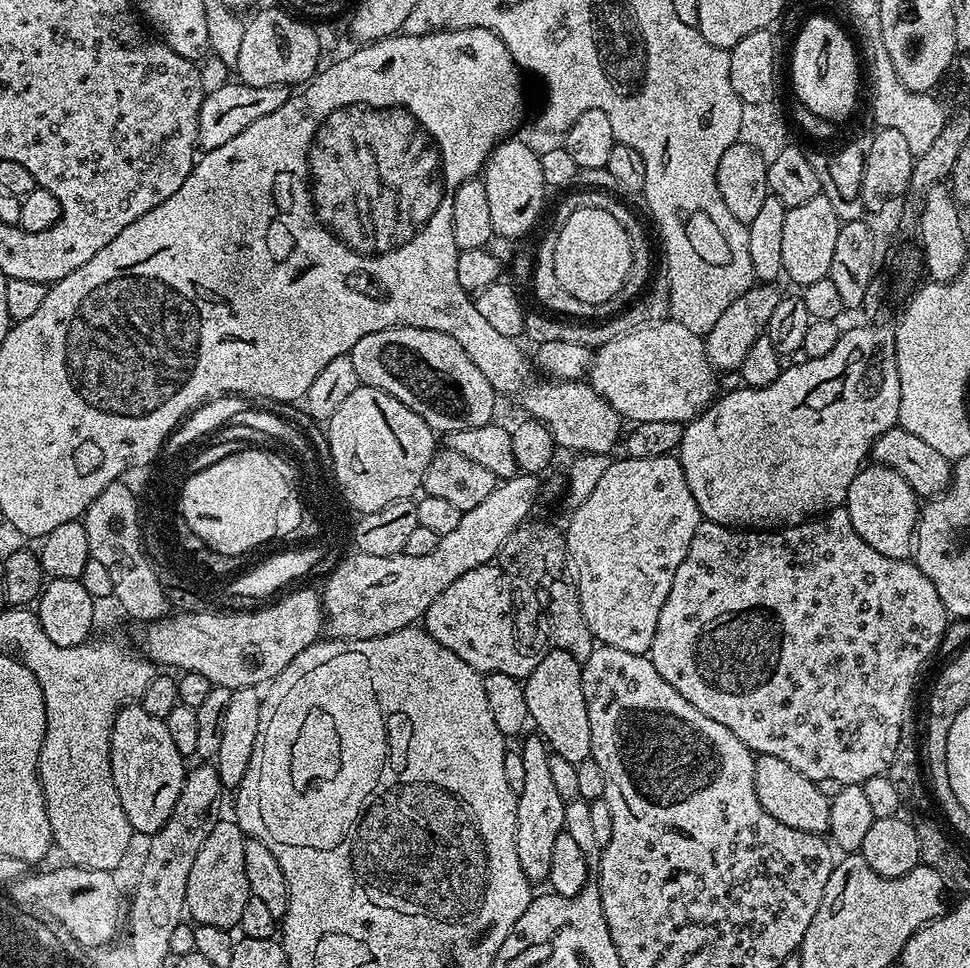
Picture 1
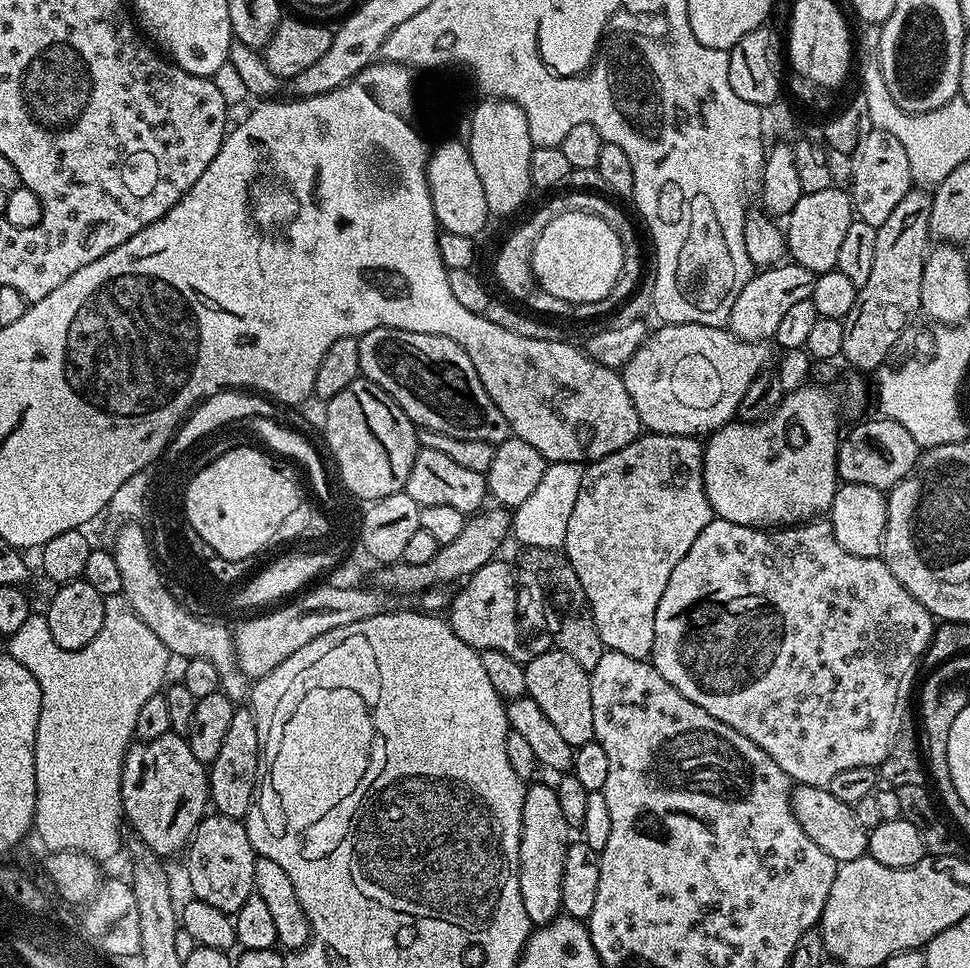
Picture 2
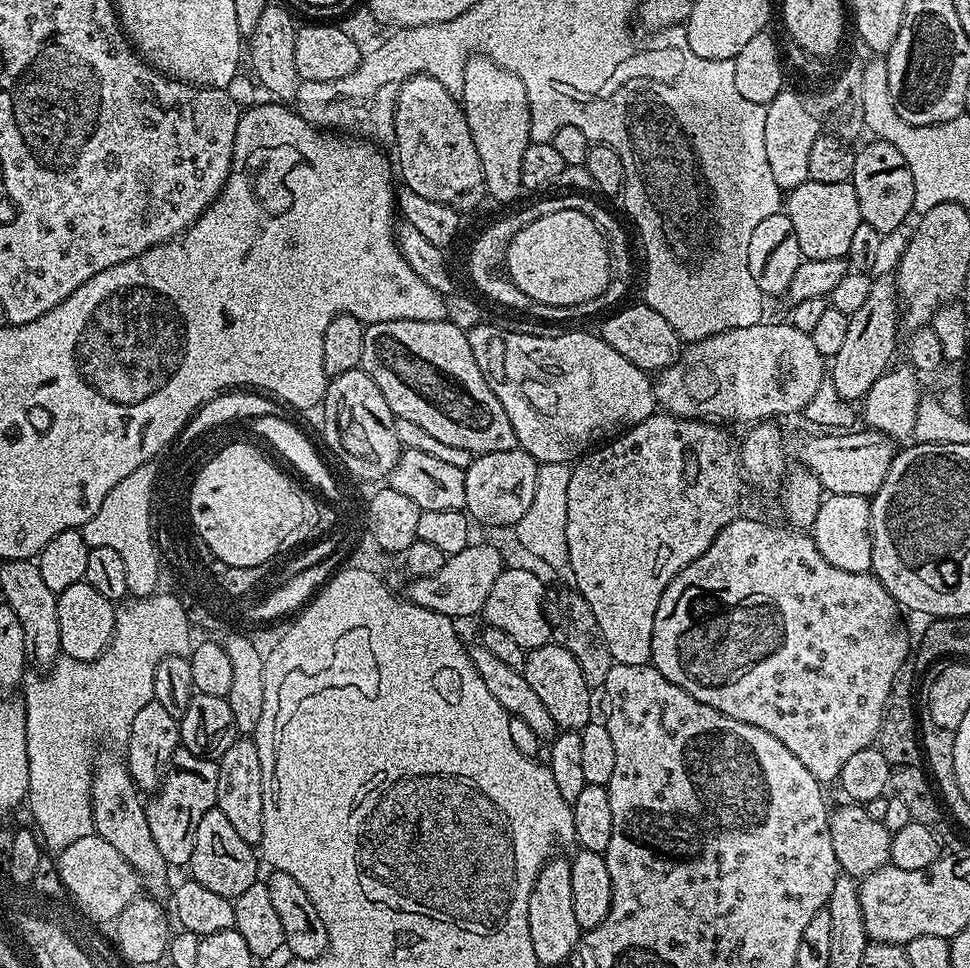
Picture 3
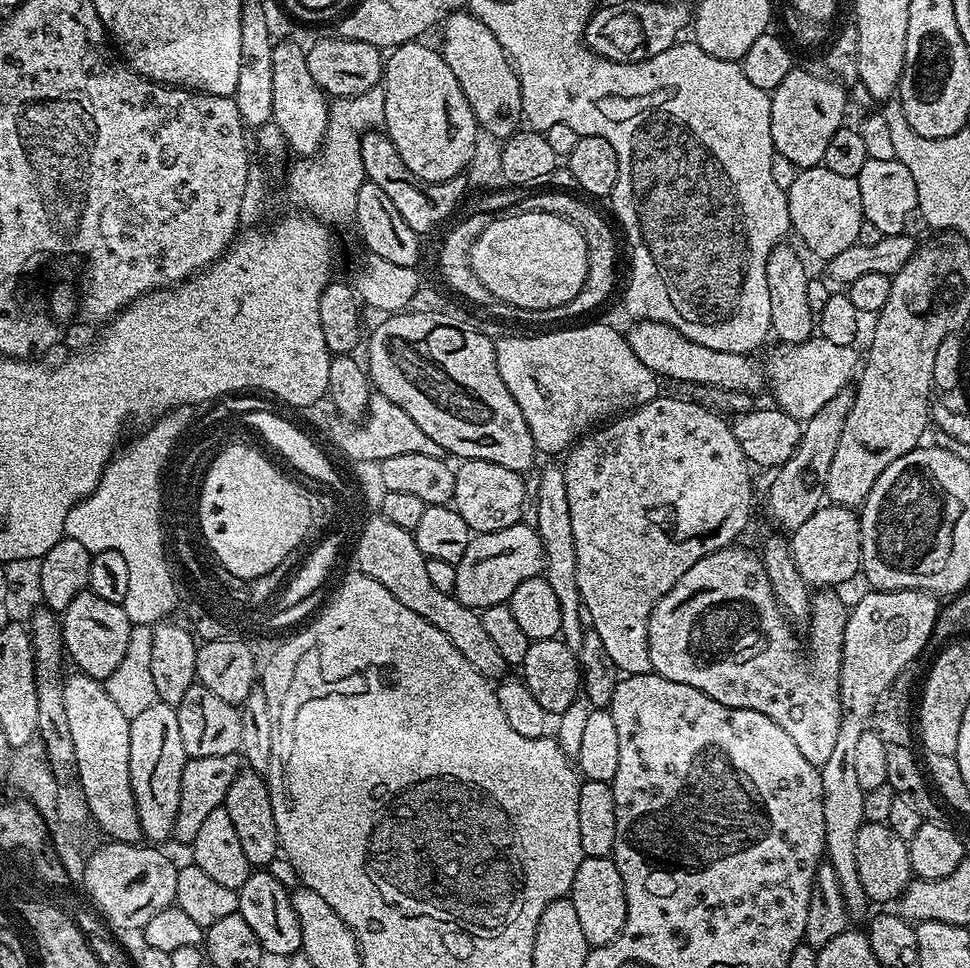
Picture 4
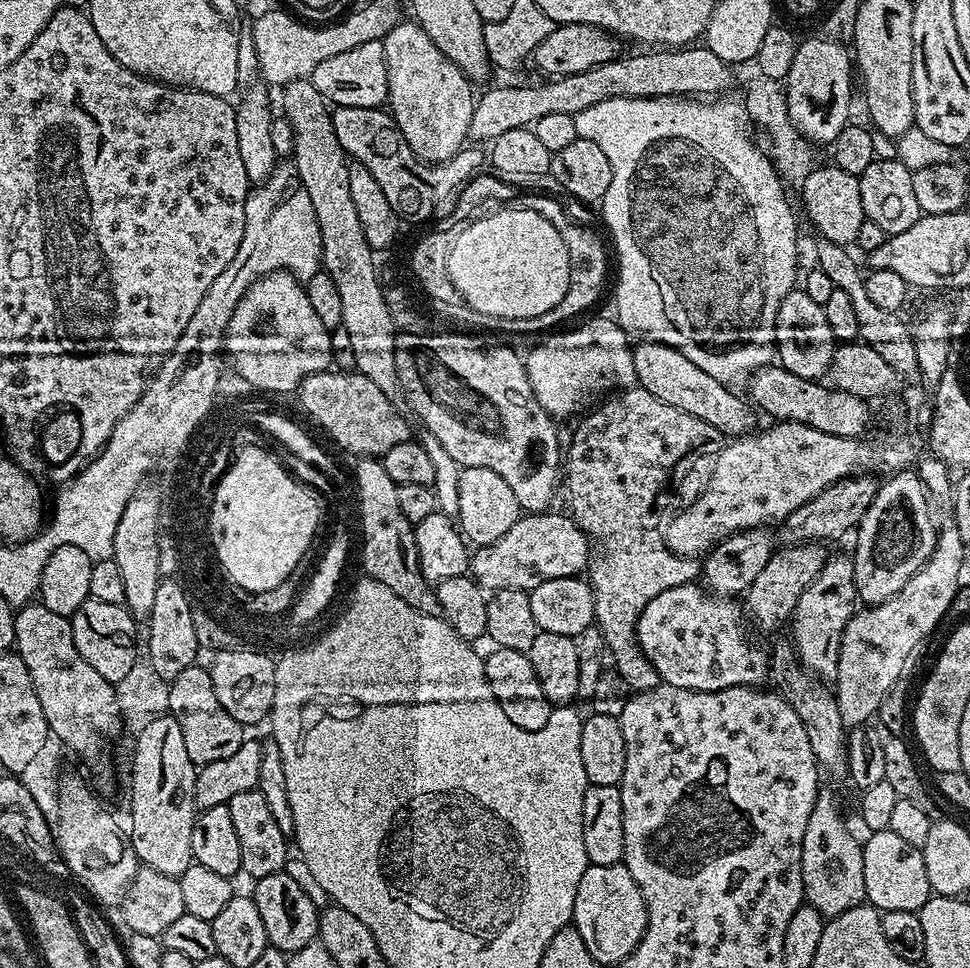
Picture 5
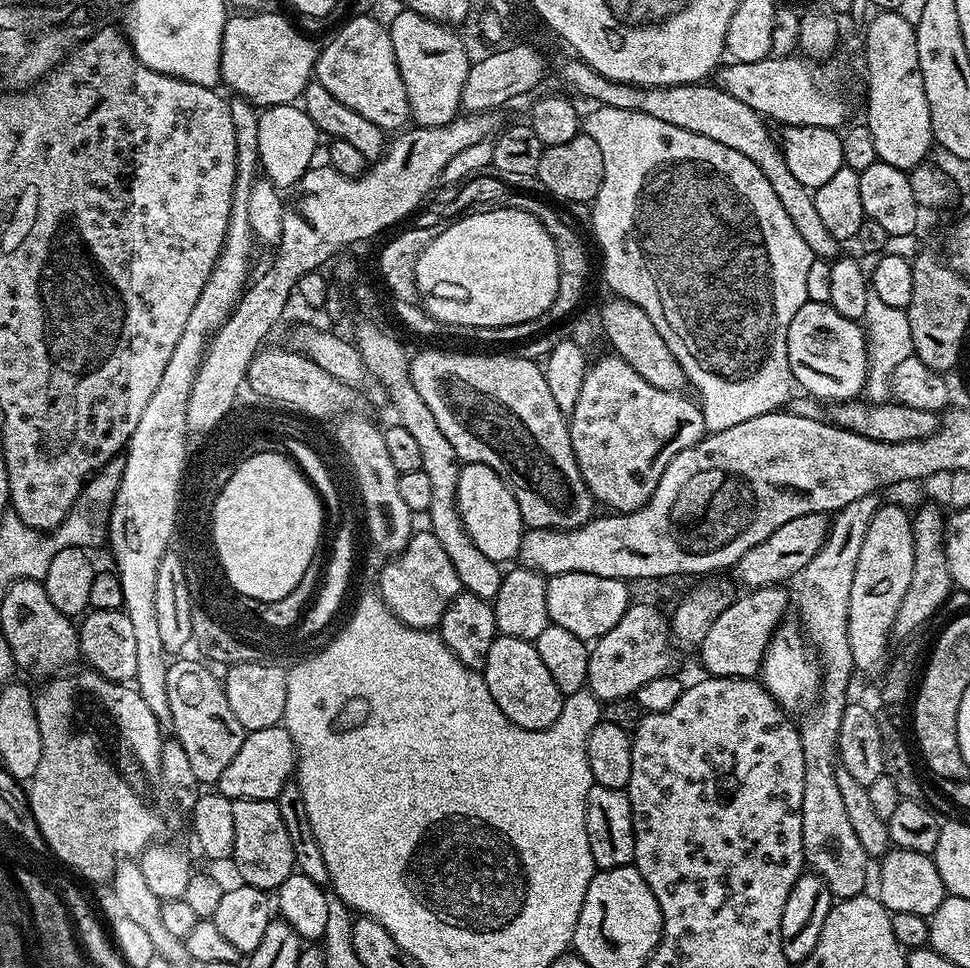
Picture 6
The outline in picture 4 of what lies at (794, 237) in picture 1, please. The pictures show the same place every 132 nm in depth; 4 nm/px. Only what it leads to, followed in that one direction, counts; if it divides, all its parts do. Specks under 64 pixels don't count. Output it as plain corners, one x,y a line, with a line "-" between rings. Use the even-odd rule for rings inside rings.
817,166
801,168
795,173
792,185
787,185
788,222
793,233
800,235
800,240
824,262
833,260
842,250
854,246
858,230
864,225
862,193
858,190
855,176
834,174
834,170

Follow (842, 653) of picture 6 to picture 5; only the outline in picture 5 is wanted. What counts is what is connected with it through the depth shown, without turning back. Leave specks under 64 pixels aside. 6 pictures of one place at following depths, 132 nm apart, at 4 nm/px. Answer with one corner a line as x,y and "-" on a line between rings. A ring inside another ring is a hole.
829,555
818,578
814,578
814,582
806,586
802,598
798,598
796,609
792,611
790,617
790,625
792,624
790,639
796,648
796,655
799,656
805,669
817,680
835,681
843,632
857,608
858,597
852,556
-
828,790
816,795
810,822
806,822
806,835
802,837
802,882
804,899
818,914
831,918
846,914
846,910
865,903
866,878
862,874
861,841
848,829
836,796

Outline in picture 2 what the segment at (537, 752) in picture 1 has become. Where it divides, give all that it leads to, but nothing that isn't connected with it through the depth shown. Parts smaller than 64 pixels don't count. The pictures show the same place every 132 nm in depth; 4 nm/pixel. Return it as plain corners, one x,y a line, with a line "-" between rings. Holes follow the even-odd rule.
529,783
524,790
518,886
522,890
522,906
526,906
526,918
539,926
555,920
562,912
562,869
566,867
570,825
562,815
555,787
551,783
536,783

